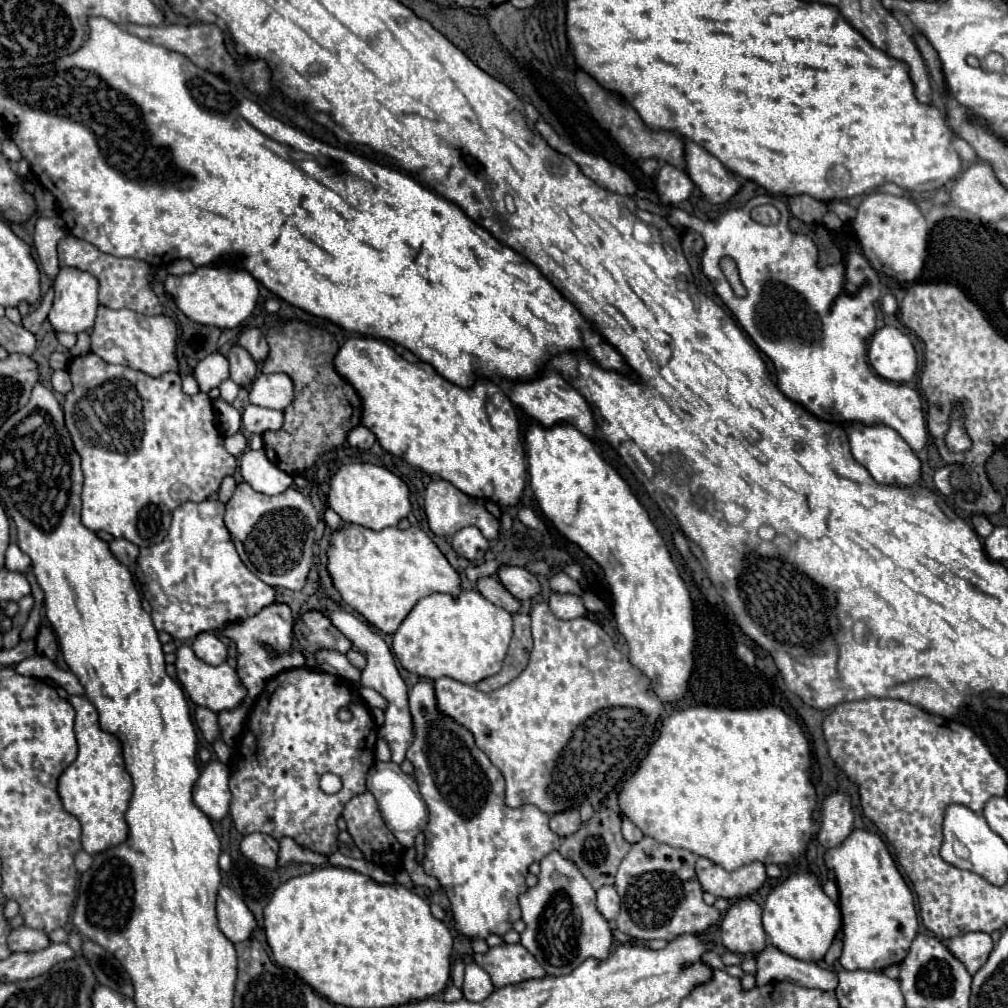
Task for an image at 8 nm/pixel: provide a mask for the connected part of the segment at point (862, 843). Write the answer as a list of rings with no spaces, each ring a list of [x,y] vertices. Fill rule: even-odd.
[[[853,829],[849,837],[825,851],[825,865],[835,873],[843,915],[843,955],[841,965],[849,971],[883,971],[905,959],[915,935],[917,913],[913,893],[895,867],[887,845],[877,833]]]

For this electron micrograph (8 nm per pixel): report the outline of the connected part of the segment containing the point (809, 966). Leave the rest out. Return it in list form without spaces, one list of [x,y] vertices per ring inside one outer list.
[[[765,947],[757,957],[757,985],[767,985],[771,981],[789,981],[821,991],[835,991],[839,983],[837,973],[831,969],[785,955],[777,947]]]

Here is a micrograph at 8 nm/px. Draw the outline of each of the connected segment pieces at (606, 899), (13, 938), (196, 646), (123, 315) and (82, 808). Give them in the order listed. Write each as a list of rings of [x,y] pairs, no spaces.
[[[603,885],[599,891],[597,891],[597,909],[603,913],[605,919],[617,919],[619,915],[619,895],[615,891],[613,885]]]
[[[27,925],[17,927],[9,935],[9,947],[11,951],[41,951],[49,945],[49,937],[45,931],[31,929]]]
[[[199,633],[191,647],[195,655],[199,655],[199,659],[211,665],[219,665],[227,659],[227,647],[215,633]]]
[[[99,307],[95,327],[91,333],[91,351],[107,363],[125,365],[131,369],[139,369],[151,377],[159,377],[167,371],[177,371],[175,337],[177,337],[177,325],[167,315],[145,317],[129,309],[115,311]]]
[[[69,695],[67,699],[71,707],[75,709],[75,737],[79,743],[79,755],[77,759],[61,773],[57,791],[63,801],[63,807],[79,819],[83,835],[83,851],[89,855],[95,855],[99,851],[105,851],[107,847],[113,847],[115,843],[123,843],[127,839],[127,823],[123,819],[133,783],[123,767],[123,755],[121,755],[121,743],[115,739],[115,735],[105,733],[97,723],[97,711],[93,703],[85,695]]]

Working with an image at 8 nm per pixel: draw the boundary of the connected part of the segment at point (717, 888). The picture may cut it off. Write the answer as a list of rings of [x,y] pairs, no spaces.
[[[697,857],[695,871],[703,891],[709,891],[715,897],[723,897],[731,901],[753,895],[767,879],[765,865],[759,861],[743,865],[735,871],[725,871],[717,863],[705,857]]]

